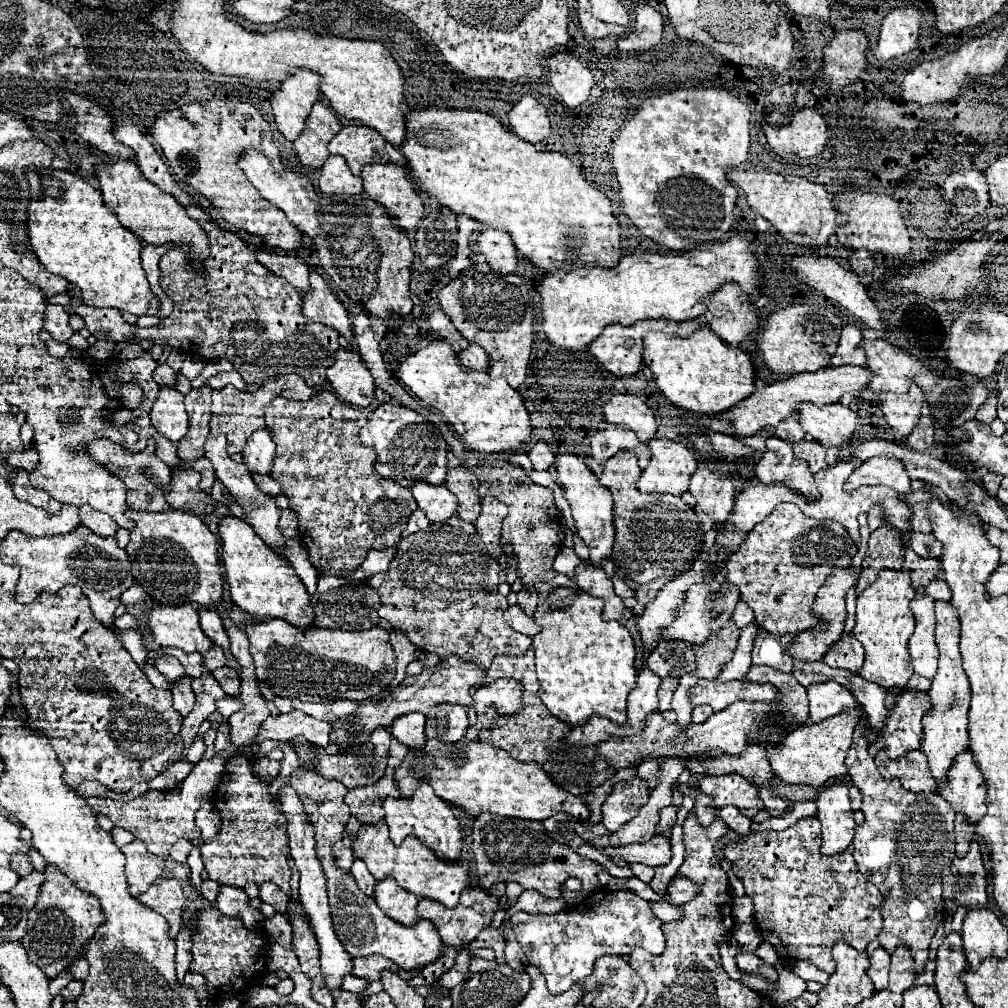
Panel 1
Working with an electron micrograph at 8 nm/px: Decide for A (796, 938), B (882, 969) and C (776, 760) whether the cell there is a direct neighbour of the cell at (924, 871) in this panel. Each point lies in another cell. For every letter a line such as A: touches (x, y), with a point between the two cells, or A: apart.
A: touches (872, 884)
B: touches (882, 947)
C: touches (850, 747)

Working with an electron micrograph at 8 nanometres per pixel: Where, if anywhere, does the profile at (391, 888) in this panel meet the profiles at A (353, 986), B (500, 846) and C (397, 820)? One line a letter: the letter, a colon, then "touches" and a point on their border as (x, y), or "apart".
A: apart
B: apart
C: apart

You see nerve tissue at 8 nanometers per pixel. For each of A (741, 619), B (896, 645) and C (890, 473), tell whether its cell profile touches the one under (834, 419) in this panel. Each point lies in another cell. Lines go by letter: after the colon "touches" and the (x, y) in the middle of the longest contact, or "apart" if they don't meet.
A: apart
B: apart
C: apart

